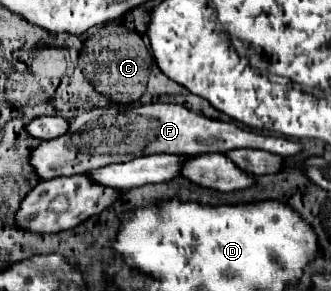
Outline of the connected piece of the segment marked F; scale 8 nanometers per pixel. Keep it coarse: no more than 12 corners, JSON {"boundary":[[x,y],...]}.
{"boundary":[[182,105],[88,109],[30,151],[38,181],[138,155],[300,143]]}

